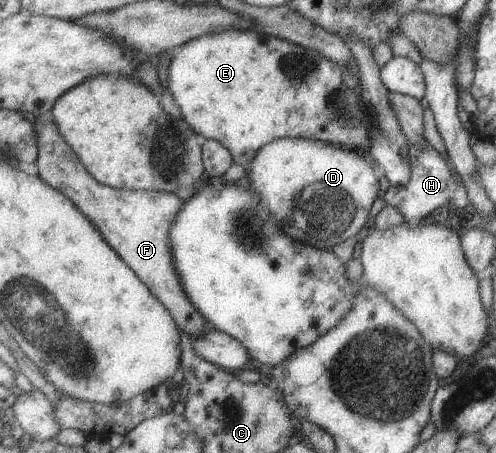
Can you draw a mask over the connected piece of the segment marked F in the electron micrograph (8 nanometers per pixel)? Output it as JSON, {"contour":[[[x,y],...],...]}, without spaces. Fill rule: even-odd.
{"contour":[[[50,115],[36,117],[35,135],[38,147],[37,164],[39,177],[58,192],[64,193],[101,232],[108,244],[120,255],[120,258],[132,268],[138,278],[150,289],[150,292],[166,307],[172,315],[179,329],[187,332],[193,340],[203,335],[211,326],[207,320],[196,310],[196,307],[188,300],[179,276],[177,275],[171,248],[169,247],[169,228],[173,218],[182,208],[183,201],[178,199],[176,193],[145,190],[124,190],[99,183],[86,170],[84,163],[77,158],[77,154],[61,135],[57,124]]]}

